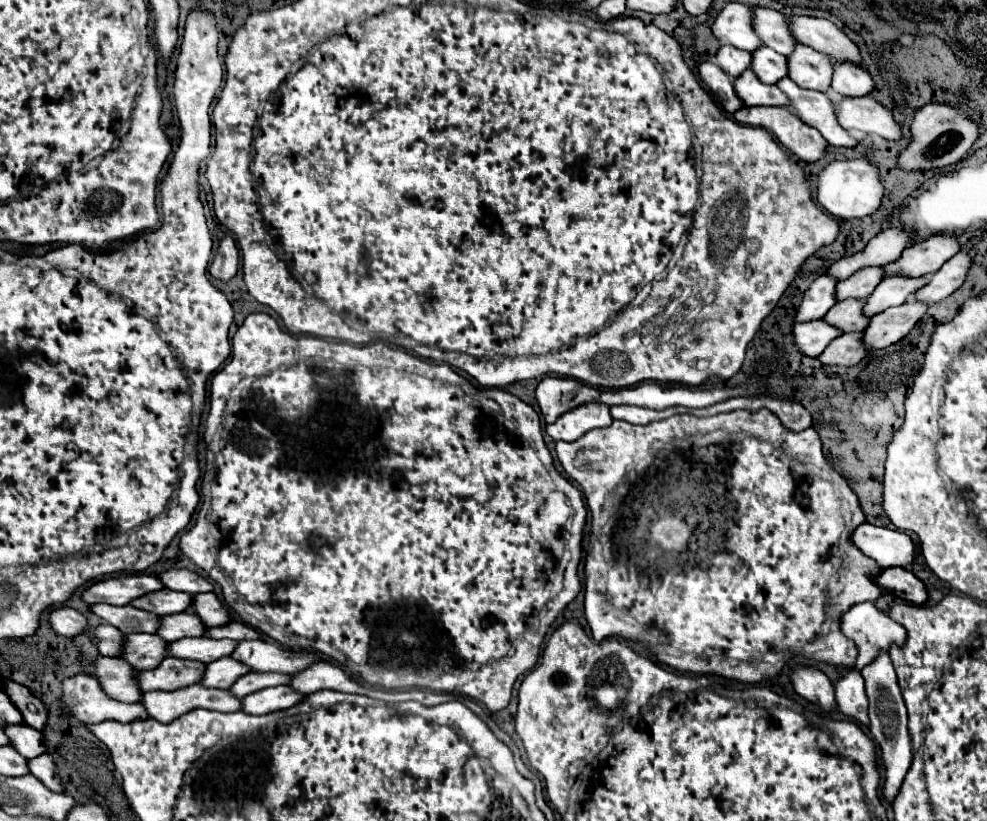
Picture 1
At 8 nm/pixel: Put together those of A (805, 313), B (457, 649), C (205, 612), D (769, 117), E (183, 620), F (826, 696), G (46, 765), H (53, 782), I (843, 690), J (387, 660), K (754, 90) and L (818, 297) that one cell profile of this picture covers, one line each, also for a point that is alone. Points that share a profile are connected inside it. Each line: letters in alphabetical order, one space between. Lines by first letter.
A L
B J
C
D
E
F
G H
I
K

